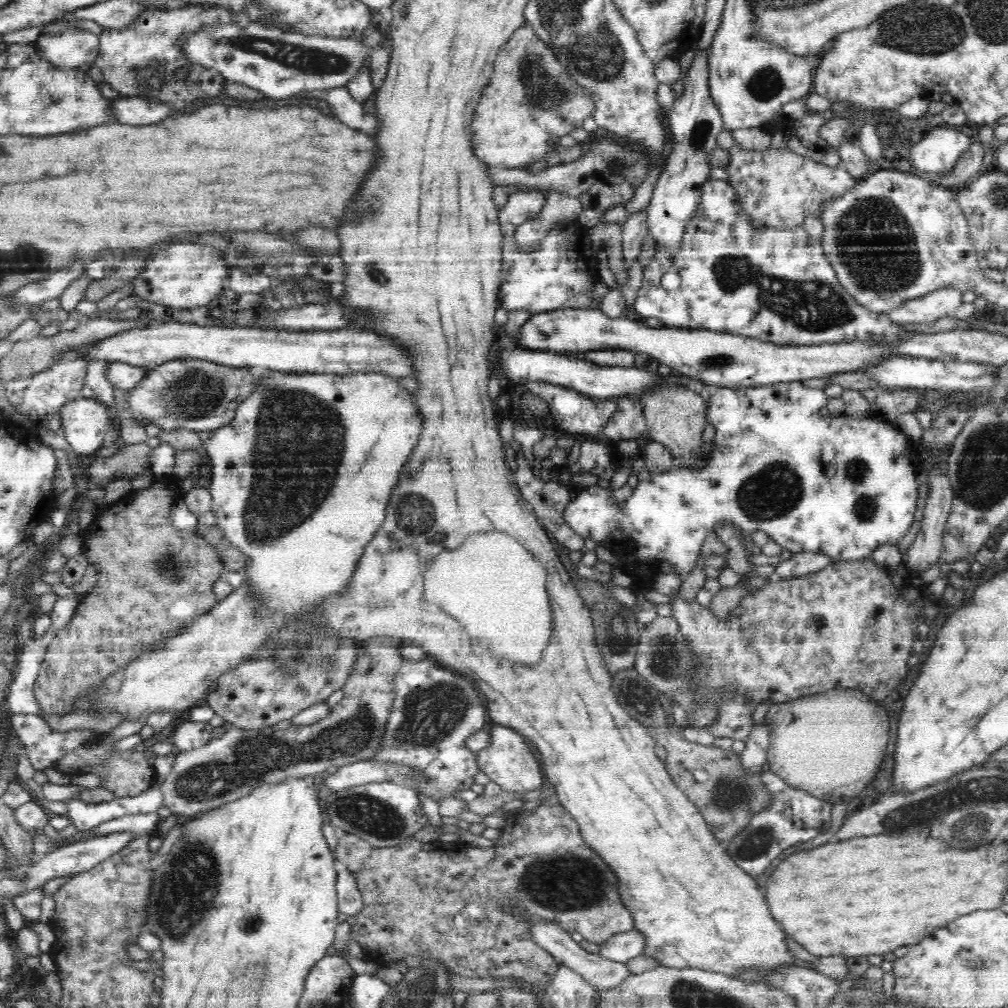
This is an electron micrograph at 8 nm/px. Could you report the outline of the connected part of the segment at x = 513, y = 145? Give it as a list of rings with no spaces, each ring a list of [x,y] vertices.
[[[525,23],[501,46],[493,62],[488,86],[483,90],[481,101],[477,102],[471,122],[471,148],[474,156],[488,168],[527,168],[528,163],[544,158],[550,146],[561,136],[582,127],[584,120],[593,116],[591,98],[576,85],[575,79],[571,78],[572,72],[568,70],[574,62],[566,54],[562,54],[562,58],[554,56],[552,46],[543,44],[534,33],[534,28]]]

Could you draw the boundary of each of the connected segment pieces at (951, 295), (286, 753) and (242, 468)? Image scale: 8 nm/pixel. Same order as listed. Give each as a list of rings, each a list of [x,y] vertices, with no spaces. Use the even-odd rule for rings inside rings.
[[[940,288],[924,297],[904,302],[887,315],[896,324],[933,323],[943,316],[952,316],[962,304],[962,294],[954,288]]]
[[[370,638],[368,644],[360,645],[357,647],[360,650],[360,658],[358,662],[354,664],[353,673],[350,676],[350,681],[346,686],[344,686],[343,692],[344,697],[331,709],[330,715],[326,718],[322,718],[318,722],[315,722],[311,725],[292,725],[291,727],[283,730],[273,730],[271,727],[266,727],[265,729],[260,730],[244,730],[232,727],[227,730],[221,738],[210,739],[210,742],[204,744],[204,746],[199,746],[198,748],[182,751],[175,753],[175,761],[170,770],[170,773],[164,778],[162,784],[162,794],[163,794],[163,803],[164,806],[167,806],[172,813],[184,816],[184,818],[189,818],[195,814],[217,809],[219,806],[229,804],[229,802],[236,801],[237,798],[242,798],[248,796],[248,794],[253,792],[253,788],[260,786],[261,784],[276,784],[277,782],[283,781],[287,778],[300,778],[304,776],[317,776],[328,770],[332,764],[338,764],[341,766],[346,766],[346,764],[354,764],[355,762],[360,762],[362,760],[367,760],[367,758],[374,752],[379,750],[379,744],[382,743],[383,728],[387,724],[387,720],[391,716],[391,698],[393,697],[393,675],[399,666],[404,664],[404,657],[402,657],[402,640],[395,640],[395,638]]]
[[[264,371],[264,374],[274,374],[270,376],[270,382],[266,378],[260,378],[260,384],[256,386],[256,392],[250,394],[250,398],[236,410],[235,417],[229,425],[224,426],[218,430],[212,431],[211,440],[202,441],[202,449],[206,457],[208,457],[207,464],[212,467],[212,477],[208,491],[212,495],[213,504],[212,512],[215,514],[216,522],[218,528],[221,528],[224,538],[234,544],[236,548],[239,548],[244,556],[248,558],[248,568],[243,572],[244,576],[250,575],[250,581],[252,585],[258,589],[258,591],[264,591],[268,597],[270,597],[270,604],[272,607],[278,607],[278,613],[286,611],[286,613],[294,614],[295,611],[302,610],[303,607],[317,605],[310,604],[310,602],[318,602],[322,600],[326,595],[335,594],[336,591],[342,590],[342,582],[346,582],[346,574],[350,574],[350,570],[355,570],[358,561],[358,550],[362,550],[362,546],[366,546],[371,540],[371,536],[378,530],[380,524],[383,522],[383,516],[386,514],[388,499],[391,498],[392,491],[395,490],[395,482],[400,476],[404,468],[404,463],[407,462],[408,456],[412,454],[416,443],[419,442],[420,430],[422,430],[422,419],[419,414],[414,414],[414,400],[411,398],[410,393],[406,392],[408,389],[405,382],[396,377],[383,376],[383,374],[318,374],[318,373],[284,373],[284,372],[268,372]]]

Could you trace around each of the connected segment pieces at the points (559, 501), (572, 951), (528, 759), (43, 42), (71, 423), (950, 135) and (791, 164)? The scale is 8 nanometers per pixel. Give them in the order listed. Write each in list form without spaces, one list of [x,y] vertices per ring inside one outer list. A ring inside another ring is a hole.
[[[520,460],[520,462],[518,462],[518,470],[516,470],[514,474],[514,481],[520,490],[521,499],[533,510],[533,514],[544,527],[544,530],[552,541],[563,544],[571,551],[584,550],[584,540],[582,536],[573,530],[573,527],[565,521],[564,517],[565,511],[569,508],[570,502],[572,502],[570,490],[555,477],[550,481],[536,478],[531,469],[532,467],[528,465],[526,460]]]
[[[546,921],[533,923],[531,934],[533,934],[533,939],[540,947],[554,956],[559,966],[563,965],[578,972],[582,978],[599,992],[615,988],[617,985],[623,984],[624,980],[631,976],[626,963],[610,961],[600,957],[598,954],[589,954],[586,950],[583,950],[579,944],[576,944],[576,942],[572,940],[570,933],[566,933],[556,924]]]
[[[496,723],[491,724],[488,729],[491,736],[490,744],[474,752],[477,755],[478,770],[501,786],[502,791],[530,792],[541,788],[546,783],[546,777],[541,769],[540,759],[528,740],[514,729]]]
[[[78,28],[62,34],[43,32],[34,44],[38,56],[62,69],[78,69],[80,64],[92,64],[99,52],[99,36]]]
[[[78,397],[60,412],[64,438],[78,454],[94,454],[112,430],[109,410],[100,401]]]
[[[938,127],[924,135],[921,141],[911,146],[913,171],[929,171],[947,174],[956,166],[960,155],[969,149],[974,138],[955,127]]]
[[[736,141],[727,150],[729,161],[725,166],[728,184],[737,190],[744,211],[755,224],[783,229],[803,225],[806,218],[819,218],[822,202],[842,196],[855,181],[845,170],[833,169],[808,157],[796,154],[790,147],[748,151]]]

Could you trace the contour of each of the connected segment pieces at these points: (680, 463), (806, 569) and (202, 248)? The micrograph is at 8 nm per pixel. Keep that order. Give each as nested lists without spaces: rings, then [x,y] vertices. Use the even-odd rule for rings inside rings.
[[[663,388],[640,398],[642,412],[648,426],[649,438],[666,446],[676,459],[677,466],[689,470],[691,473],[701,471],[708,465],[711,454],[702,456],[701,448],[704,445],[702,434],[706,421],[707,402],[699,394],[683,392],[683,389]]]
[[[793,553],[788,560],[782,560],[776,567],[773,578],[777,581],[796,581],[811,575],[816,575],[826,566],[832,564],[830,557],[822,553]]]
[[[170,244],[168,248],[152,248],[152,258],[145,262],[130,285],[134,295],[147,301],[172,309],[194,308],[218,298],[228,270],[220,250],[210,244]]]

